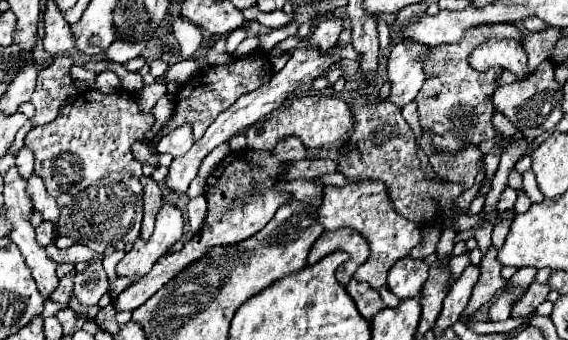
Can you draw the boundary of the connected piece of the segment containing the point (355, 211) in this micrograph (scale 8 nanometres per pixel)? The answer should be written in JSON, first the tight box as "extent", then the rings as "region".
{"extent":[318,180,422,290],"region":[[[364,180],[364,182],[354,182],[348,186],[326,186],[324,188],[324,202],[318,208],[318,220],[324,224],[326,230],[338,230],[338,228],[352,228],[358,230],[372,248],[372,254],[368,262],[364,262],[356,270],[356,280],[370,284],[374,290],[380,290],[386,284],[388,270],[394,266],[396,260],[406,258],[414,246],[420,244],[422,232],[418,224],[406,220],[400,216],[386,192],[386,186],[380,180]]]}

